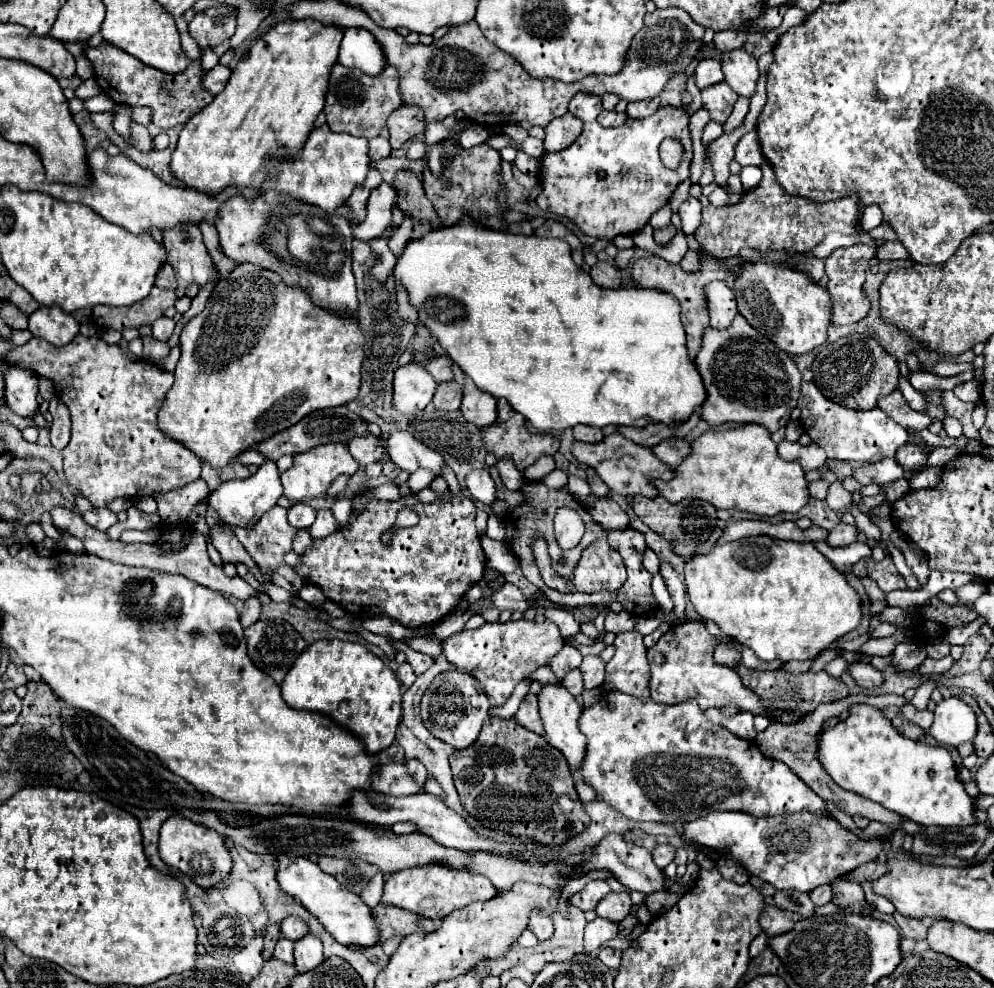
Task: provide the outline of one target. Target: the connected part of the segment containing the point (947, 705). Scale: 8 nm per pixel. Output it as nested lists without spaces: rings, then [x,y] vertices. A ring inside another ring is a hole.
[[[960,697],[942,699],[934,711],[930,735],[946,747],[958,747],[976,735],[976,713]]]

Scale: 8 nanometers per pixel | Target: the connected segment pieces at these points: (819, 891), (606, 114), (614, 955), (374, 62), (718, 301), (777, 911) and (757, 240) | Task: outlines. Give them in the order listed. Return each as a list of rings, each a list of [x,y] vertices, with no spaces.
[[[820,885],[810,893],[810,899],[814,901],[814,905],[826,905],[832,901],[832,889],[830,885]]]
[[[602,111],[598,115],[598,123],[602,127],[618,127],[618,125],[626,123],[626,119],[628,119],[628,115],[626,113],[618,113],[618,111]]]
[[[600,949],[598,951],[598,959],[608,967],[608,969],[618,969],[620,967],[620,959],[622,959],[622,951],[620,949]]]
[[[356,27],[344,31],[338,63],[364,71],[364,75],[380,75],[380,71],[388,65],[384,49],[380,49],[376,37],[370,31]]]
[[[712,281],[708,289],[704,287],[704,293],[708,303],[710,327],[726,329],[732,323],[734,315],[738,313],[734,291],[724,281]]]
[[[766,905],[760,915],[760,927],[764,929],[764,933],[768,937],[774,937],[774,935],[782,935],[782,933],[790,931],[798,919],[800,917],[792,911],[784,911],[780,907]]]
[[[768,163],[760,167],[764,171],[762,183],[744,193],[742,201],[734,207],[706,207],[702,209],[702,223],[696,229],[696,241],[700,249],[714,257],[730,257],[738,255],[740,249],[750,247],[758,251],[788,251],[808,253],[812,251],[828,233],[838,231],[844,235],[858,233],[858,217],[860,217],[860,201],[858,195],[846,195],[836,201],[816,203],[804,197],[788,195],[778,181],[774,179],[774,171]]]

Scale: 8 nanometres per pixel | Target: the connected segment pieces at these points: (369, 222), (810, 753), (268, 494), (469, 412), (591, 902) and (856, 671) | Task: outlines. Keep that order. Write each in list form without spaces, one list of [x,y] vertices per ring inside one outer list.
[[[380,183],[376,189],[372,189],[368,197],[368,205],[366,205],[368,215],[364,223],[352,229],[356,239],[370,241],[384,233],[384,227],[388,227],[388,219],[392,219],[394,197],[396,197],[396,191],[388,183]]]
[[[859,693],[849,695],[846,699],[842,699],[842,701],[828,703],[828,705],[820,705],[820,707],[816,709],[816,717],[806,717],[804,721],[800,721],[800,723],[796,723],[796,725],[770,723],[762,733],[756,735],[756,745],[760,747],[760,751],[762,751],[766,757],[786,763],[786,765],[788,765],[816,795],[820,795],[820,797],[826,799],[826,801],[834,801],[834,803],[836,803],[842,811],[846,811],[848,815],[856,815],[856,813],[858,813],[858,815],[862,815],[862,817],[868,817],[870,821],[880,821],[880,823],[886,823],[886,825],[892,825],[892,827],[898,829],[898,827],[900,827],[900,819],[902,819],[900,815],[896,815],[894,811],[884,809],[882,805],[878,805],[878,803],[874,803],[874,801],[868,801],[868,799],[864,799],[864,797],[860,797],[860,795],[856,795],[856,793],[850,793],[850,791],[838,787],[838,785],[830,779],[830,775],[820,767],[820,761],[816,759],[816,735],[822,731],[824,721],[830,719],[830,717],[840,715],[844,709],[850,709],[852,705],[861,703],[882,710],[891,705],[900,708],[907,704],[908,701],[903,696],[898,696],[896,694],[870,696]]]
[[[264,461],[254,475],[242,481],[226,481],[208,497],[208,505],[220,515],[220,521],[230,527],[254,527],[260,517],[270,511],[282,495],[282,483],[274,461]]]
[[[464,375],[464,397],[462,397],[462,415],[466,421],[474,423],[476,427],[488,427],[496,423],[496,399],[484,391],[480,391],[466,375]]]
[[[590,881],[580,893],[576,893],[574,897],[568,899],[570,905],[582,909],[582,911],[590,911],[590,909],[596,909],[596,905],[600,903],[600,899],[610,893],[610,887],[606,881]]]
[[[852,663],[848,667],[848,673],[864,689],[874,689],[882,685],[882,673],[868,663]]]

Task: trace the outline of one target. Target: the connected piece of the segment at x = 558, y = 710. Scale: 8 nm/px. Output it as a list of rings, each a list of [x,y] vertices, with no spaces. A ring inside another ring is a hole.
[[[546,685],[538,699],[548,743],[564,753],[572,771],[580,769],[586,751],[586,739],[578,731],[582,707],[562,685]]]

